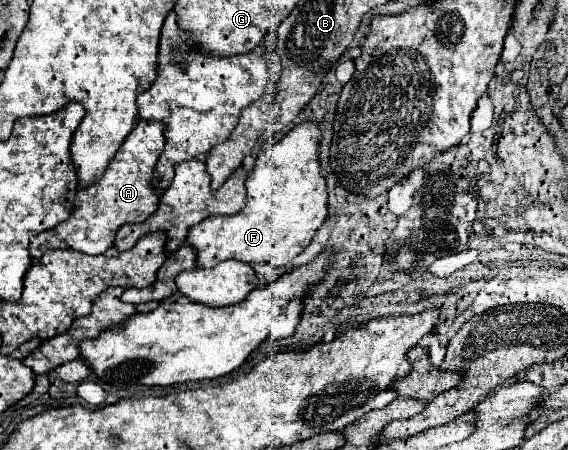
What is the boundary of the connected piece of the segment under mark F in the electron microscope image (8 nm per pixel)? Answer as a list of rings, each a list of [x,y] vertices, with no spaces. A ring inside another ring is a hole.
[[[298,124],[290,130],[282,140],[260,152],[252,176],[246,178],[246,204],[234,216],[210,216],[200,224],[188,230],[186,242],[196,250],[196,264],[200,268],[214,268],[224,260],[240,260],[246,264],[260,262],[274,267],[286,266],[292,258],[302,254],[306,246],[312,242],[318,228],[324,224],[328,216],[328,194],[326,194],[326,178],[320,174],[318,164],[318,140],[320,128],[316,124]]]

